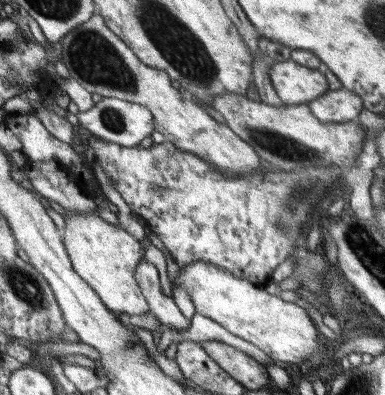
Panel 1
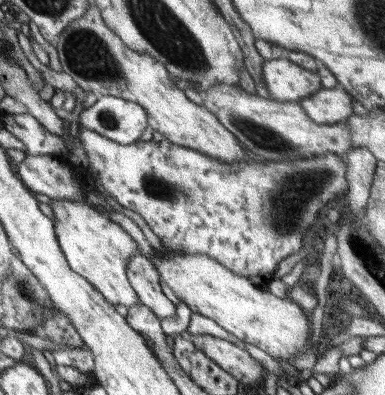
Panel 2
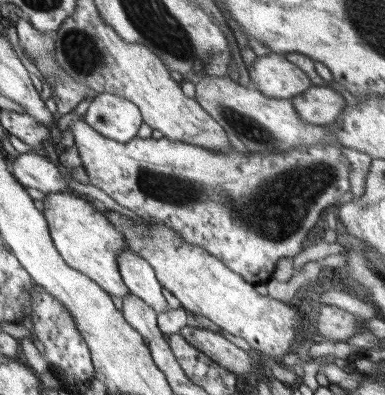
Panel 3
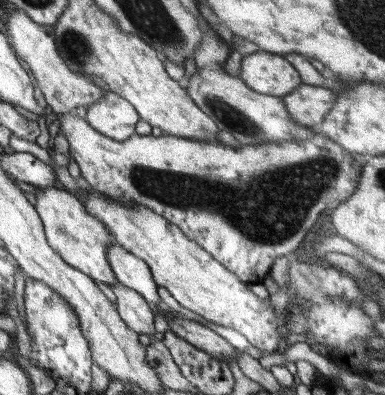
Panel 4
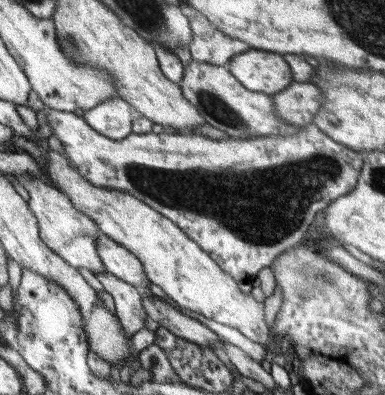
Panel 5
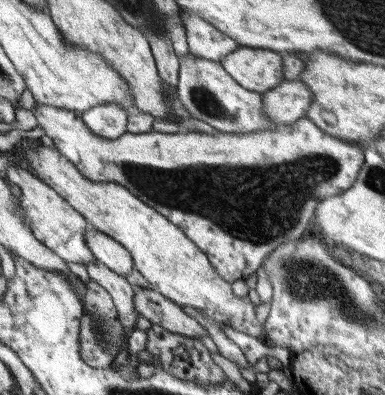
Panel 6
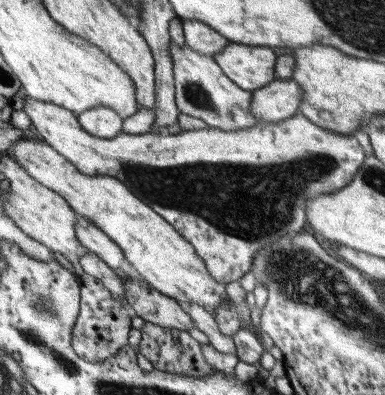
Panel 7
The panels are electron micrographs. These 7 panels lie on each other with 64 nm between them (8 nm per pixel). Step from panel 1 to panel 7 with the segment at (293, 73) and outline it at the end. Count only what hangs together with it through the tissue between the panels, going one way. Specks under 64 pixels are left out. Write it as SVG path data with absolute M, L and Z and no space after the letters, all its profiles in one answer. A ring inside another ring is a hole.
M227 42L227 46L211 58L219 64L221 74L245 92L265 88L265 84L273 84L275 80L277 56L271 48Z

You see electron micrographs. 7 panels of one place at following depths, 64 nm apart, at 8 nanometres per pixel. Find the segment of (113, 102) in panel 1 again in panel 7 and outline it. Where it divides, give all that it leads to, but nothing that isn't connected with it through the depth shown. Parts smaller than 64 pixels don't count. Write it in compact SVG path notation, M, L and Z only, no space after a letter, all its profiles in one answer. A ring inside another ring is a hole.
M101 106L91 108L89 112L81 112L77 120L85 132L103 140L109 140L121 134L121 128L123 128L123 118L111 108L101 108Z

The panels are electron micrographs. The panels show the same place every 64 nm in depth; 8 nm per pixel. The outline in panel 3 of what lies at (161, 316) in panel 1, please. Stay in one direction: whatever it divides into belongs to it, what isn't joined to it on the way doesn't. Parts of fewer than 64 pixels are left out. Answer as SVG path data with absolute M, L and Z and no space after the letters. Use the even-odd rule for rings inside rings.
M121 250L115 262L121 274L121 282L129 294L143 298L143 302L147 302L157 314L167 310L167 304L161 296L161 286L157 284L155 272L147 260L129 250Z

